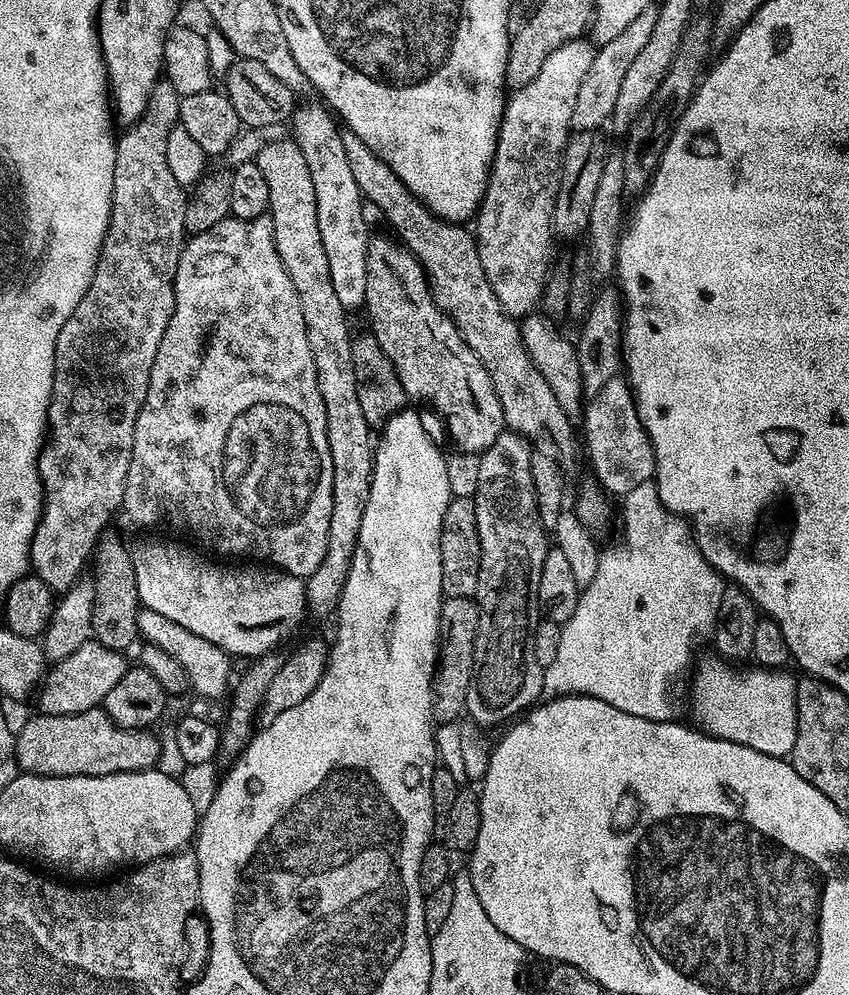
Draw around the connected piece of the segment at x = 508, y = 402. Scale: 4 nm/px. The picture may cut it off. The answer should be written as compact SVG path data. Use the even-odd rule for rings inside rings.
M344 130L340 137L361 197L379 207L399 243L416 255L431 277L430 287L437 306L448 313L454 326L458 326L466 346L470 346L478 362L486 366L486 374L490 374L490 382L494 382L494 394L498 394L498 402L502 402L505 425L532 442L536 442L539 436L545 436L551 451L560 461L564 475L572 478L580 468L580 458L582 460L581 441L577 433L576 436L572 433L573 421L562 410L562 406L558 406L554 390L550 390L546 378L542 378L538 366L534 366L524 345L520 324L504 313L494 290L490 290L490 282L486 282L486 274L478 258L475 235L469 229L467 232L464 224L452 224L432 213L408 189L406 182L402 182L402 178L398 178L398 174L394 174L394 170L390 170L390 166L382 162L378 154L374 154L374 150L370 150L370 146L358 138L358 134Z

